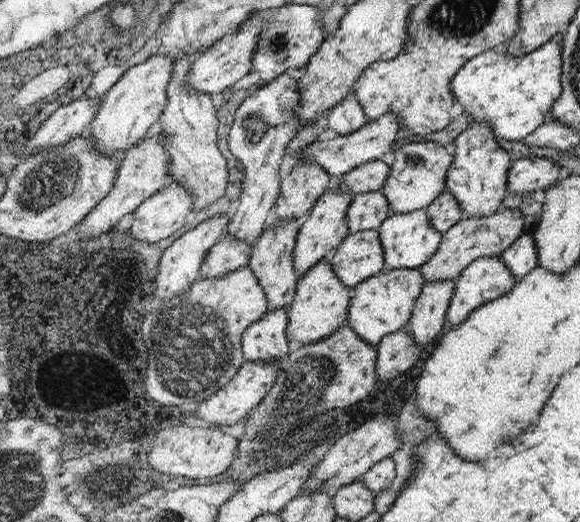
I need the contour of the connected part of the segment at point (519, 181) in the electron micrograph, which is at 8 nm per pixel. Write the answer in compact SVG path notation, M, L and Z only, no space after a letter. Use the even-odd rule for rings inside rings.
M520 158L508 175L510 194L522 196L548 190L564 175L558 162L550 158Z

